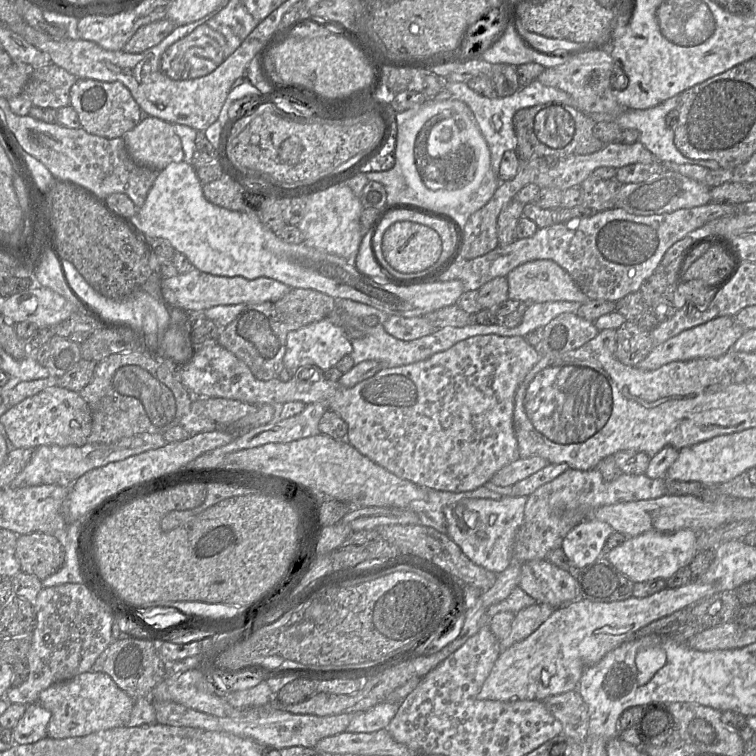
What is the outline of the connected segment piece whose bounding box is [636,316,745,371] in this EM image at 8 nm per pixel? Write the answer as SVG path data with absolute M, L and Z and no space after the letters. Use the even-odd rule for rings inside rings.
M721 316L706 323L687 329L678 335L654 346L652 351L636 367L642 370L655 370L673 361L687 361L698 358L716 358L724 355L741 337L745 329L732 316Z

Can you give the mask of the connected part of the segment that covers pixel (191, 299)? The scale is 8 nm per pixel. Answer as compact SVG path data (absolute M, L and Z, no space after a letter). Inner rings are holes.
M192 268L185 274L164 278L163 290L169 304L189 314L202 314L217 305L260 304L276 301L291 291L291 288L275 279L259 277L248 280L242 276L217 276Z

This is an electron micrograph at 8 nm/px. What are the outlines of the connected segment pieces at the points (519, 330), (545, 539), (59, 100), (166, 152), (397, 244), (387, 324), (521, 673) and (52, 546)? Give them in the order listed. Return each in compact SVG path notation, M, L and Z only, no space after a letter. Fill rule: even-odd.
M554 301L533 303L524 313L521 323L517 327L508 328L504 324L486 325L486 328L495 327L509 330L509 336L526 336L531 331L545 327L551 320L563 313L575 313L580 307L579 302Z
M568 469L553 481L539 487L528 499L524 521L519 528L513 549L513 561L523 564L531 560L547 559L550 551L562 547L566 535L589 518L590 512L602 506L621 502L649 500L667 494L667 479L652 479L646 474L622 474L613 481L605 481L597 469Z
M51 63L34 69L23 92L33 106L60 109L70 105L70 89L77 79L65 69Z
M148 116L123 136L125 147L130 157L138 164L160 171L171 163L184 160L184 152L179 136L172 124L156 117Z
M397 221L383 235L382 252L385 257L385 269L390 273L392 280L407 285L421 282L425 277L439 270L442 241L438 233L428 226Z
M387 315L381 322L385 331L391 336L412 341L434 333L437 328L423 317L402 317Z
M700 581L675 589L665 588L645 598L594 602L578 598L557 608L526 639L503 649L477 698L501 702L544 699L577 690L586 668L597 664L607 653L635 638L635 632L651 622L713 595L714 589Z
M47 533L18 536L14 555L22 572L36 576L41 581L56 573L65 560L60 540Z

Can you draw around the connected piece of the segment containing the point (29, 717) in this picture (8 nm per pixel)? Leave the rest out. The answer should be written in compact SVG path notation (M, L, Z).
M41 704L28 705L23 717L12 729L17 744L31 744L47 737L51 712Z

